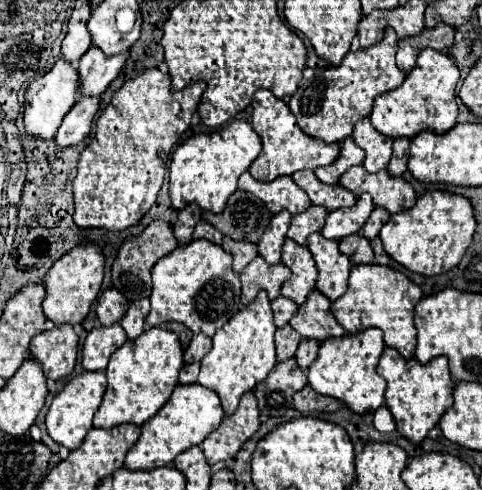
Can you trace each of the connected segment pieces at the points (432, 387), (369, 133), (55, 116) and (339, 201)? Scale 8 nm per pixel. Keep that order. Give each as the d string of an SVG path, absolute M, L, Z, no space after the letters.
M385 348L377 364L377 374L387 382L385 406L393 414L399 434L413 444L423 442L429 430L453 406L453 380L445 356L433 358L429 364L419 364L417 360L401 360L401 354L393 352L393 348Z
M369 118L359 120L355 124L353 140L355 140L355 144L359 148L365 150L363 168L367 172L379 172L379 170L387 168L389 158L391 158L391 144L393 144L393 140L389 140L383 134L379 134L377 130L373 130Z
M57 58L57 62L53 64L53 68L37 78L35 82L31 82L31 86L27 88L27 106L25 106L25 126L27 126L27 134L35 136L35 138L53 138L57 128L61 126L65 114L71 110L71 106L77 102L77 92L79 92L79 84L81 84L81 78L79 78L79 72L77 68L63 60L63 58Z
M295 172L291 178L301 190L307 192L307 196L315 206L323 206L331 212L339 208L351 208L357 200L351 192L345 192L339 186L321 184L313 172Z

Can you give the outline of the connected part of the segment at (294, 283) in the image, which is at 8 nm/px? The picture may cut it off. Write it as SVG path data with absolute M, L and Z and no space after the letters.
M287 238L283 244L281 262L291 270L291 278L283 284L281 294L291 298L299 306L305 304L317 280L317 268L313 264L313 256L309 254L307 246L301 246Z

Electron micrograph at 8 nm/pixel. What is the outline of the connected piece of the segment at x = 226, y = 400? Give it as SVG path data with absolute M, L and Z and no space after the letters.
M261 292L247 308L239 310L237 316L233 316L233 320L225 322L225 326L219 328L217 334L213 336L213 348L201 360L201 372L199 372L197 382L219 394L223 412L227 416L237 410L239 398L245 392L253 390L261 380L265 380L265 376L277 364L275 344L273 344L275 330L277 330L277 326L273 324L271 302L265 296L265 292Z

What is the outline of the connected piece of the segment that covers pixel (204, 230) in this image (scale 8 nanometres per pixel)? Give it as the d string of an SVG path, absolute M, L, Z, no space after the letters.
M201 220L193 232L193 238L205 238L205 240L211 240L213 244L221 244L223 234L217 228L213 228L209 222Z

